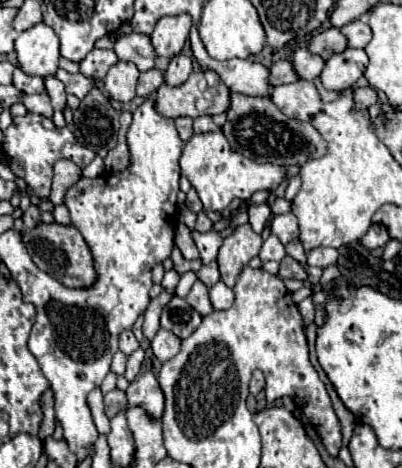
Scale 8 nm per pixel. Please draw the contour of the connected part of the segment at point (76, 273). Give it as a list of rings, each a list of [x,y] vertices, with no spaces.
[[[42,223],[32,231],[30,229],[24,231],[22,237],[24,237],[24,245],[32,261],[48,275],[54,275],[60,283],[64,283],[66,287],[74,287],[74,289],[84,289],[84,287],[94,285],[96,281],[94,259],[92,259],[90,247],[86,245],[84,237],[78,233],[76,227],[64,227],[58,223],[52,223],[52,225]]]

